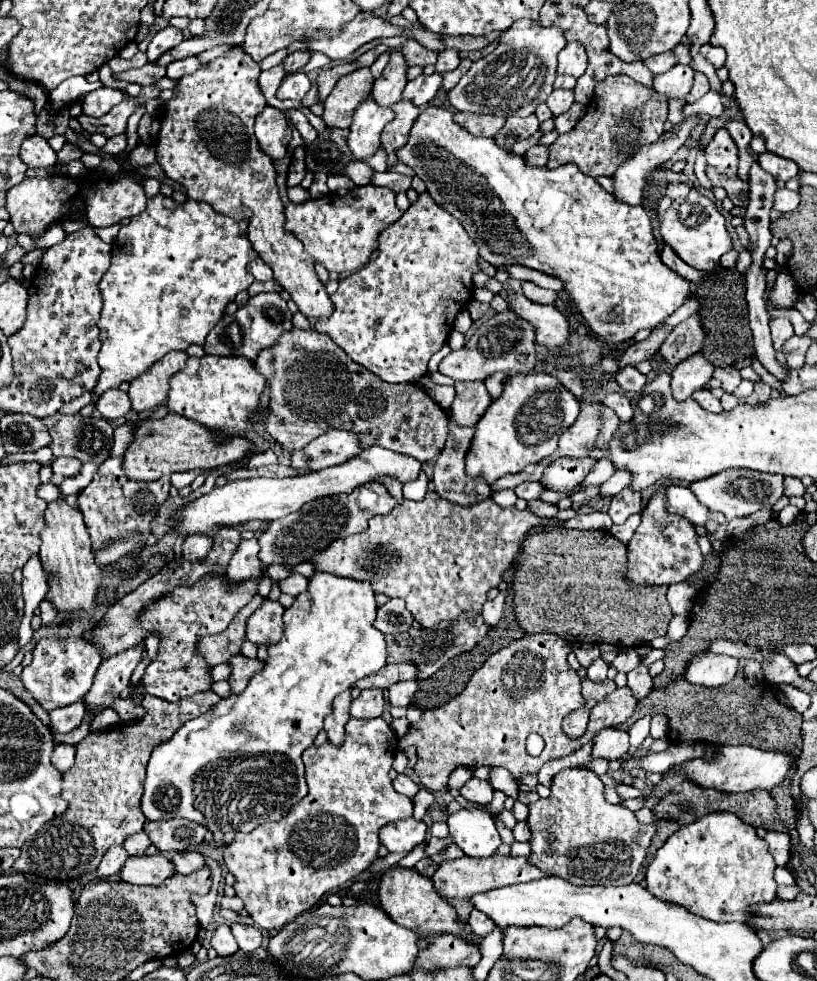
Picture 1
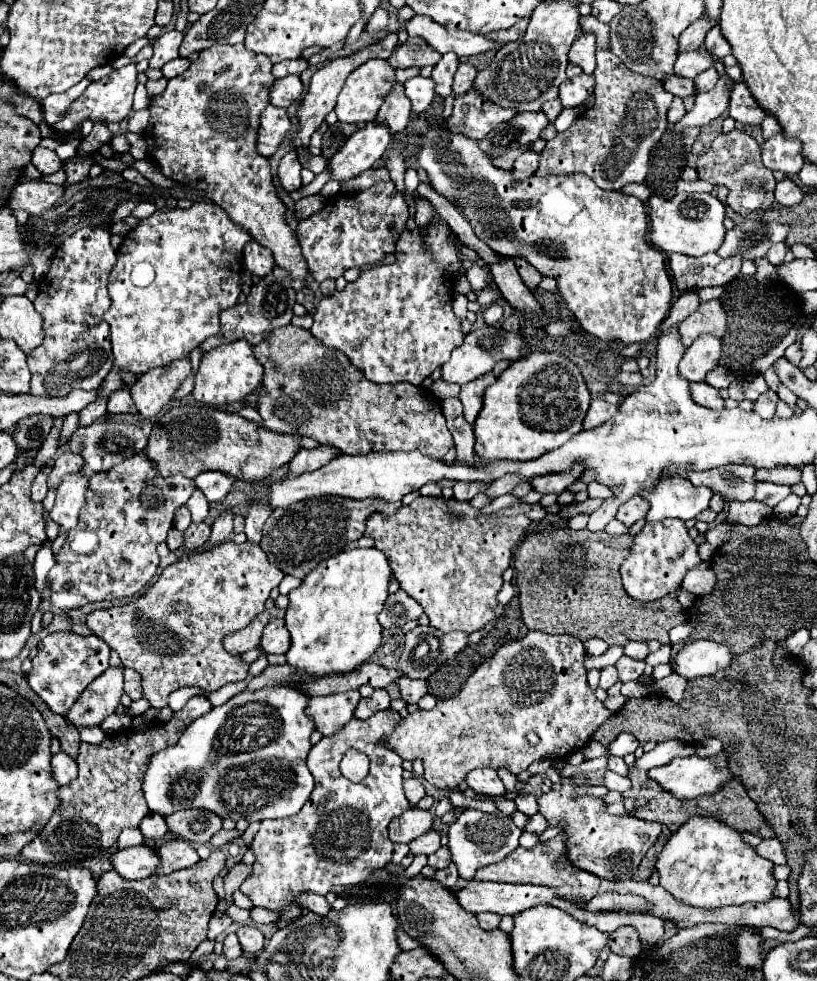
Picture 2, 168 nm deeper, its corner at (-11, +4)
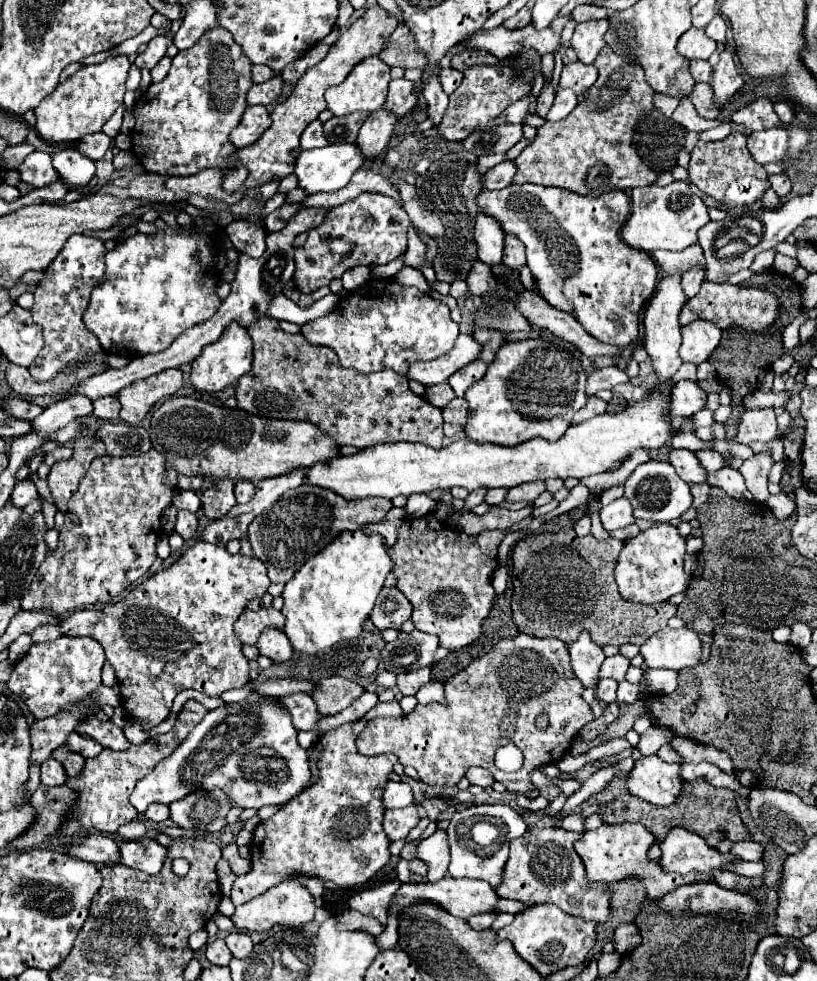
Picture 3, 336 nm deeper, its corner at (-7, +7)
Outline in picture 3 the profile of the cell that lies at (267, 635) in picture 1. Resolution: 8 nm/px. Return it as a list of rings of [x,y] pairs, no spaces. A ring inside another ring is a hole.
[[[265,629],[257,641],[259,653],[269,657],[273,663],[285,663],[293,655],[293,647],[287,639],[287,635],[279,629]]]

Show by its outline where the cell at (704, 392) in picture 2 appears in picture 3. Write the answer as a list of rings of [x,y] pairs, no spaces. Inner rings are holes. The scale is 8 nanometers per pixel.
[[[679,381],[671,389],[669,415],[673,417],[673,423],[681,423],[685,417],[691,417],[699,409],[703,409],[705,401],[707,395],[695,381]]]

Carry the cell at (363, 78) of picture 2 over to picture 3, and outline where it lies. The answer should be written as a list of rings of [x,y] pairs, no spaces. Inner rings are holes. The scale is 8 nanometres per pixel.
[[[375,55],[357,63],[341,85],[325,93],[327,109],[333,115],[381,109],[391,81],[389,69],[391,67]]]

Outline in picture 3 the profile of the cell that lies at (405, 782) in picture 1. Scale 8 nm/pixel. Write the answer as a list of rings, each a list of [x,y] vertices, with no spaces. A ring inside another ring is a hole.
[[[389,781],[383,789],[383,807],[393,809],[393,807],[407,807],[413,805],[413,793],[407,783],[401,781]]]

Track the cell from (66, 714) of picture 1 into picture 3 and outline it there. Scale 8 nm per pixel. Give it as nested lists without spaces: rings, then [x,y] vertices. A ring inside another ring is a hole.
[[[73,731],[67,739],[65,739],[65,745],[69,747],[69,751],[73,753],[79,753],[81,757],[97,757],[97,753],[103,751],[103,747],[95,741],[95,739],[87,739],[83,735],[79,735],[77,731]]]

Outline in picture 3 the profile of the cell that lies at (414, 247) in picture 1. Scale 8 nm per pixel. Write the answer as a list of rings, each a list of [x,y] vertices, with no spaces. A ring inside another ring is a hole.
[[[371,279],[341,299],[333,313],[305,323],[301,335],[313,345],[329,345],[343,367],[353,367],[359,373],[393,369],[405,375],[411,363],[437,359],[453,349],[459,325],[451,321],[445,303],[419,293],[415,287],[403,287],[389,279]]]

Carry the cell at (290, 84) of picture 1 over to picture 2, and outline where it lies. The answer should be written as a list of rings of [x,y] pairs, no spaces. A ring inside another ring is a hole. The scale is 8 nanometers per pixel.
[[[289,74],[285,78],[275,80],[269,100],[273,106],[279,108],[289,108],[293,102],[301,100],[303,96],[303,84],[301,84],[301,76],[299,74]]]

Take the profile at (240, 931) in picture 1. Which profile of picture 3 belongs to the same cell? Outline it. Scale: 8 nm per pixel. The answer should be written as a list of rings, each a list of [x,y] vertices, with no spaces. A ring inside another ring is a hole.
[[[229,933],[225,937],[225,943],[227,943],[227,947],[235,959],[249,957],[249,953],[253,949],[253,941],[247,933]]]

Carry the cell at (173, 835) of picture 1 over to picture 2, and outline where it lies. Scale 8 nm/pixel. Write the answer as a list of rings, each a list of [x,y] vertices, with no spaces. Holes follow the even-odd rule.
[[[197,808],[169,814],[165,822],[169,830],[177,834],[181,840],[195,842],[195,844],[207,844],[209,838],[221,828],[221,820],[217,814]]]

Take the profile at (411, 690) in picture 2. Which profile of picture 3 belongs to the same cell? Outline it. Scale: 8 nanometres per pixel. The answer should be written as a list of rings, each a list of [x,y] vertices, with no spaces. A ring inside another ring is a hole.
[[[427,665],[425,669],[397,675],[397,687],[403,695],[415,695],[419,691],[419,687],[429,681],[431,681],[431,665]]]

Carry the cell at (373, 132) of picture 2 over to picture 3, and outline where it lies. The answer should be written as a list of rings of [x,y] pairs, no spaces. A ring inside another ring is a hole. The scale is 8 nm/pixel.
[[[339,143],[339,145],[321,147],[321,149],[301,151],[297,157],[297,165],[295,165],[295,177],[299,181],[297,187],[303,189],[307,195],[339,191],[349,183],[351,175],[363,167],[363,163],[365,163],[365,157],[361,155],[355,143]]]

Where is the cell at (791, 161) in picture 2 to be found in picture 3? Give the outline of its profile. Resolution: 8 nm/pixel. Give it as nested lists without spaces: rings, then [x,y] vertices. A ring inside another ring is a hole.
[[[787,129],[757,131],[747,137],[747,149],[761,165],[781,161],[787,155]]]

